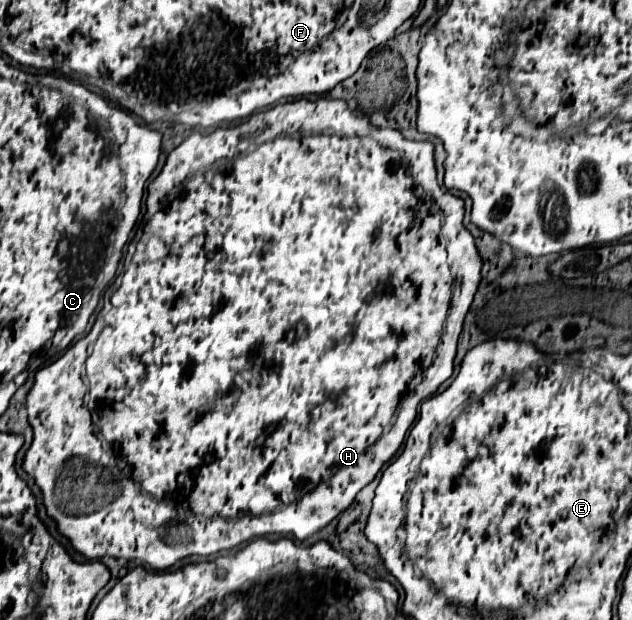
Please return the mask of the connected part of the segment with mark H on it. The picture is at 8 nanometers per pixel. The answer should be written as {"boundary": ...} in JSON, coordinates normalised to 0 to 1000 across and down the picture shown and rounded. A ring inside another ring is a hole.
{"boundary":[[[506,156],[500,163],[487,163],[487,160],[472,160],[472,163],[459,163],[459,166],[446,166],[437,169],[424,179],[411,179],[408,185],[399,185],[392,195],[386,195],[377,205],[361,205],[361,208],[342,208],[329,218],[320,215],[304,215],[291,231],[285,231],[263,256],[259,273],[253,276],[253,282],[244,289],[244,295],[237,298],[237,315],[253,315],[253,340],[247,340],[228,363],[225,369],[225,382],[218,389],[212,418],[206,424],[206,431],[199,434],[199,440],[193,444],[193,460],[187,463],[187,469],[177,476],[177,498],[174,505],[165,510],[168,529],[158,529],[158,515],[155,510],[144,534],[127,547],[123,553],[117,553],[92,582],[66,592],[57,602],[57,618],[51,624],[51,631],[44,634],[44,679],[54,692],[54,711],[38,737],[38,760],[44,766],[51,766],[57,773],[57,782],[66,789],[70,795],[70,815],[79,834],[85,834],[85,840],[92,844],[92,856],[111,869],[111,876],[117,879],[117,885],[123,892],[130,892],[139,902],[158,902],[158,898],[187,898],[187,902],[215,902],[228,911],[234,911],[237,918],[266,918],[272,915],[278,905],[297,898],[297,895],[339,895],[345,889],[361,889],[392,869],[411,866],[411,863],[427,863],[427,860],[446,860],[456,863],[462,860],[468,869],[484,869],[491,863],[497,863],[500,856],[506,856],[509,850],[516,850],[528,834],[535,834],[563,802],[563,795],[579,785],[595,763],[604,756],[604,750],[611,744],[620,740],[620,734],[633,724],[639,702],[652,682],[652,676],[646,676],[642,682],[627,682],[627,669],[630,660],[639,647],[652,647],[652,640],[658,640],[658,653],[665,647],[671,647],[674,640],[687,637],[690,627],[715,605],[715,589],[718,589],[718,573],[722,573],[722,553],[725,553],[725,540],[731,534],[731,521],[734,511],[744,498],[744,489],[750,482],[753,463],[759,456],[759,434],[763,434],[763,418],[753,405],[750,395],[750,382],[744,379],[744,373],[731,363],[731,350],[734,350],[734,324],[728,318],[718,318],[715,311],[703,308],[693,292],[690,292],[690,269],[687,269],[687,234],[682,229],[649,227],[630,215],[627,208],[601,208],[592,205],[579,187],[565,187],[551,176],[544,160],[519,160],[519,156]],[[709,395],[715,395],[715,424],[709,418]],[[180,589],[190,589],[190,595],[196,592],[196,598],[180,598]],[[139,644],[146,644],[146,650],[152,650],[152,656],[146,660],[139,653]],[[114,740],[130,740],[139,750],[136,753],[149,753],[158,750],[165,753],[165,760],[152,760],[152,769],[146,763],[117,763],[117,756],[108,750],[108,744]]]}

